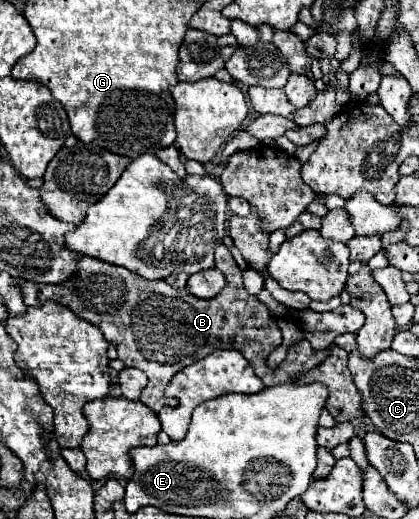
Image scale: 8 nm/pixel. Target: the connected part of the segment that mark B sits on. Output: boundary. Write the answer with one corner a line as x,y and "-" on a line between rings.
221,244
215,252
215,267
223,273
227,284
223,292
211,300
195,298
187,290
175,290
165,280
143,280
143,276
135,276
135,272
127,272
127,268
119,268
117,264
107,264
91,256
79,256
75,276
63,284
53,286
23,282
19,288
27,306
43,306
43,302
53,300
69,306
75,316
95,324
103,336
115,344
117,356
125,366
139,368
147,374
149,384
143,388
139,400
153,412
159,412
161,406
165,406
163,390
169,380
179,370
217,348
235,348
243,352
265,386
291,382
301,372
315,368
325,360
329,354
327,350
315,350
307,340
301,340
291,346
291,352
287,352
281,366
271,370
267,366
267,356
281,344
277,318
257,296
245,290
243,272
237,268
237,262
225,244

